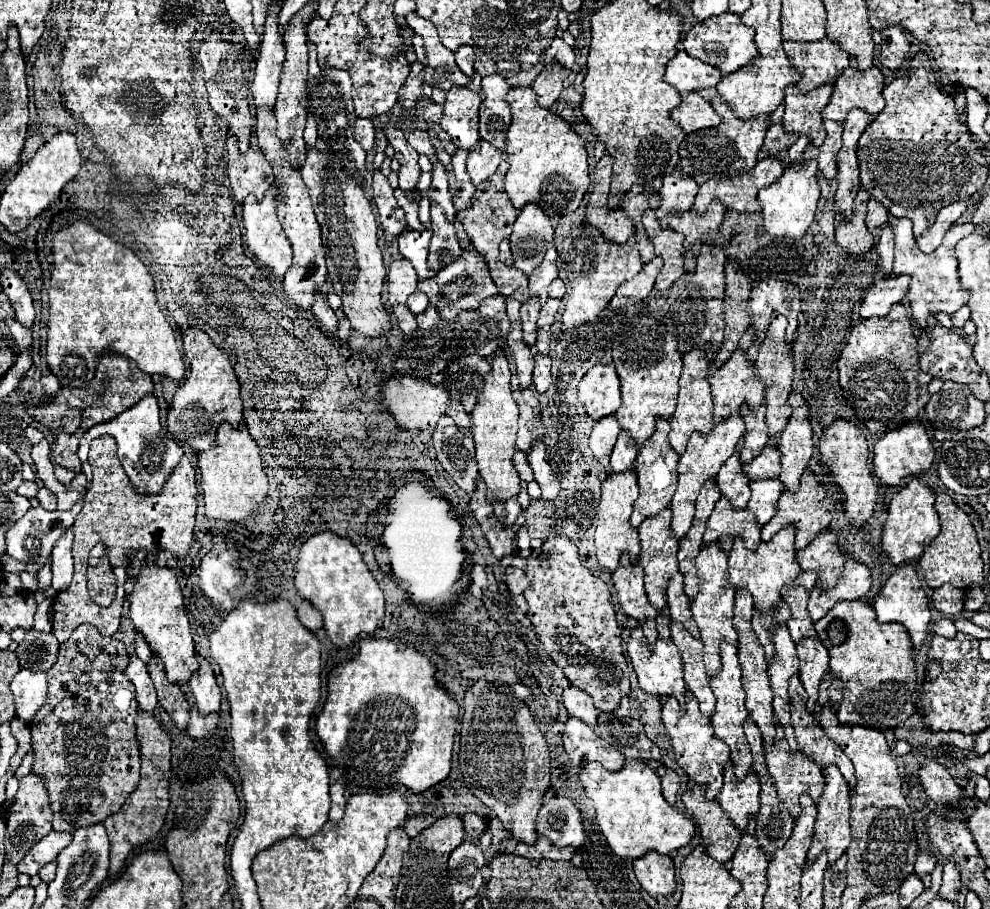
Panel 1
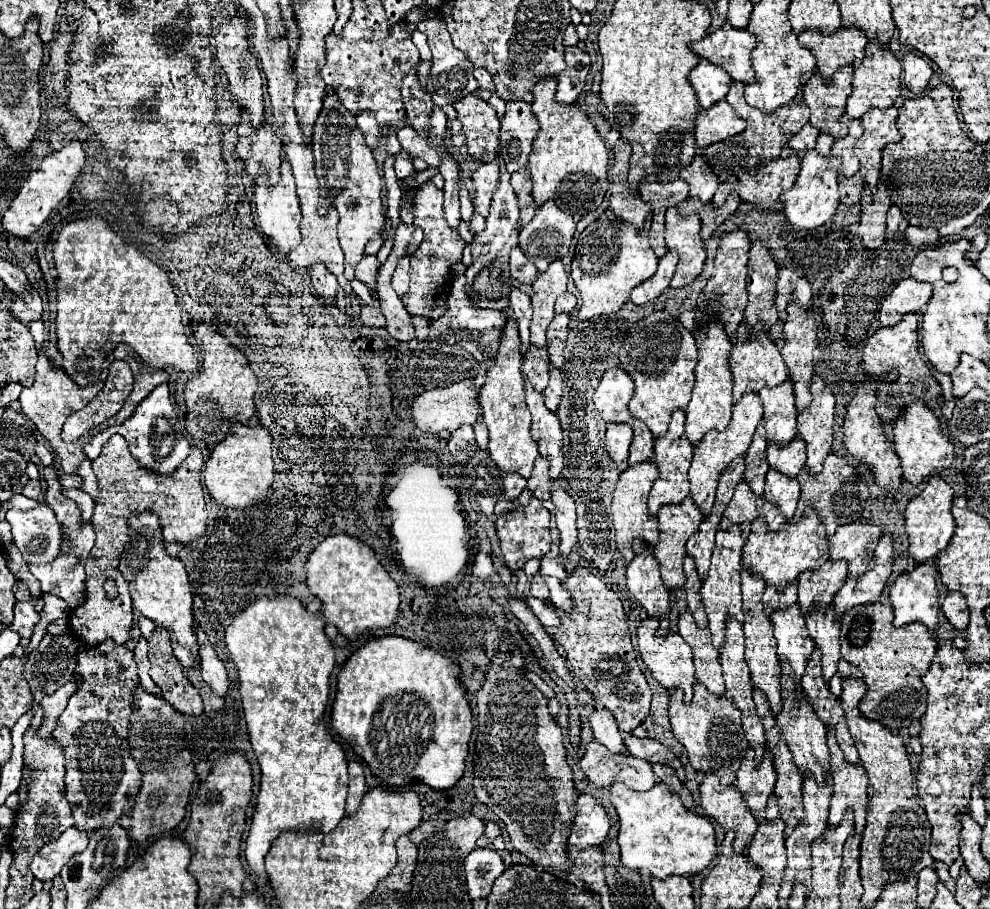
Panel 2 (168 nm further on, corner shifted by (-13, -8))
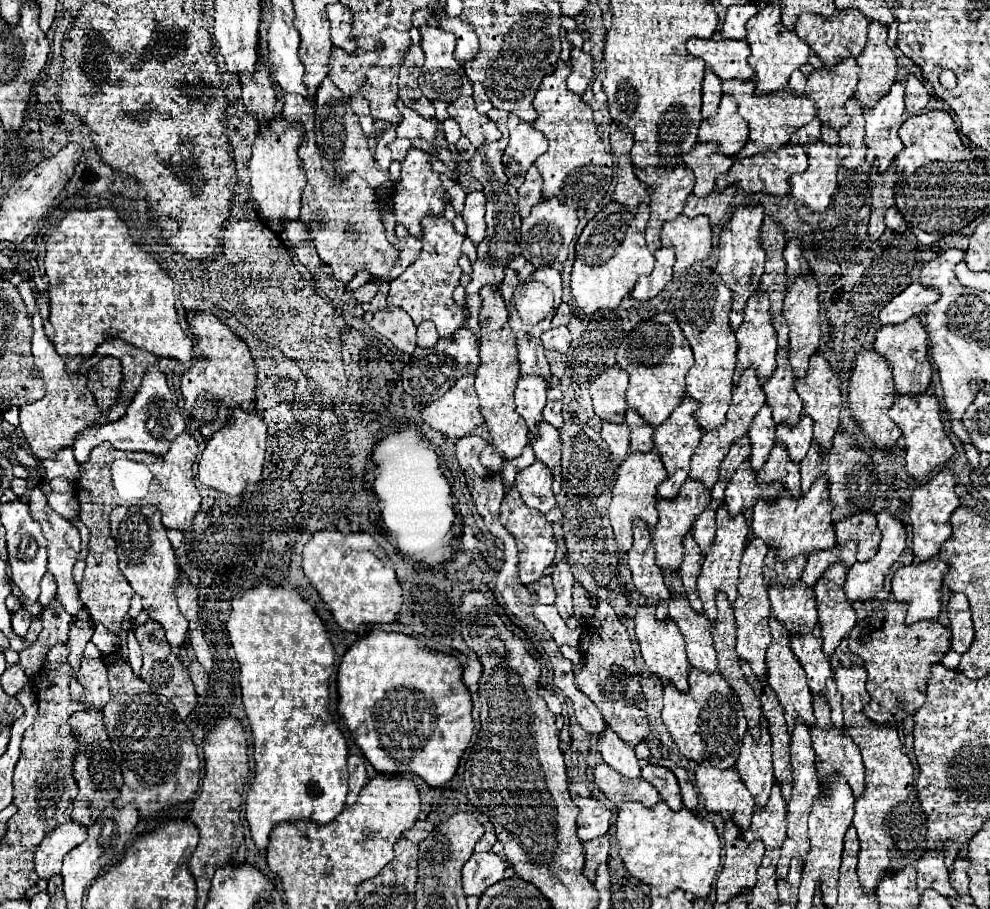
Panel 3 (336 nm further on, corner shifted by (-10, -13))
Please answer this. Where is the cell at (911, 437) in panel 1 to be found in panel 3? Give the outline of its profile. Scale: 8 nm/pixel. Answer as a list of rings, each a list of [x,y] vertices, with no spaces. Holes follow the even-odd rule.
[[[910,393],[898,395],[888,415],[902,429],[902,437],[906,441],[906,469],[912,477],[918,477],[918,479],[926,477],[928,473],[944,465],[954,455],[954,445],[946,435],[940,419],[940,401],[934,395],[930,393],[920,393],[916,397]]]

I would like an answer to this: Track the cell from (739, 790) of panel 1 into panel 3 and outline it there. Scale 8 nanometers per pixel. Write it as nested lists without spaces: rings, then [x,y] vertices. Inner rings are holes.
[[[764,713],[760,715],[760,739],[754,739],[750,733],[744,735],[740,755],[736,761],[736,771],[742,777],[744,785],[756,799],[756,805],[762,805],[770,797],[774,783],[772,775],[772,745],[768,735],[768,723]]]

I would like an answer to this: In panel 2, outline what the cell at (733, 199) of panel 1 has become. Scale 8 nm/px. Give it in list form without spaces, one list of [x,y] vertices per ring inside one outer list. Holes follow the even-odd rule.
[[[791,154],[789,158],[777,158],[767,166],[755,166],[755,170],[743,170],[739,178],[733,178],[729,190],[719,190],[713,196],[715,208],[719,208],[729,192],[737,192],[741,202],[747,202],[755,208],[779,210],[779,196],[789,190],[799,174],[799,156]]]

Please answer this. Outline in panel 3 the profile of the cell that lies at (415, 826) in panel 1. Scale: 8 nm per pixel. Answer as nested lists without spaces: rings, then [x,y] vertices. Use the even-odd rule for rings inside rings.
[[[418,821],[418,823],[414,823],[414,827],[412,829],[406,829],[402,835],[406,837],[406,839],[410,839],[412,843],[420,843],[420,841],[424,841],[426,839],[426,835],[428,835],[430,831],[428,831],[428,823],[424,823],[424,821]]]

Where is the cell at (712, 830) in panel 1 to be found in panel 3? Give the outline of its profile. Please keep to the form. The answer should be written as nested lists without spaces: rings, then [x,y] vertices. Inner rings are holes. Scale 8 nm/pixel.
[[[698,763],[696,771],[696,788],[706,803],[708,811],[714,813],[730,813],[734,823],[738,823],[740,829],[746,829],[752,817],[754,799],[750,791],[744,787],[740,775],[734,767],[730,769],[718,769],[710,763]]]

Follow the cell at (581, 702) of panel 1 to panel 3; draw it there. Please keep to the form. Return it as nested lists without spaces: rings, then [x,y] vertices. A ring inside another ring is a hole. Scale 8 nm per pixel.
[[[610,727],[598,739],[598,751],[600,751],[604,763],[610,765],[614,771],[618,771],[630,779],[640,777],[640,765],[634,755],[634,749],[628,747],[624,741],[620,741],[618,735]]]

